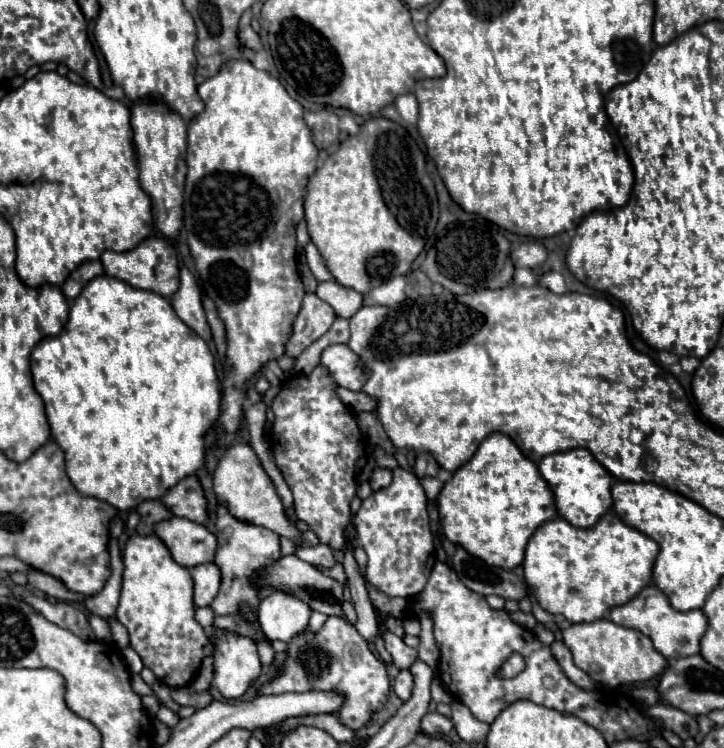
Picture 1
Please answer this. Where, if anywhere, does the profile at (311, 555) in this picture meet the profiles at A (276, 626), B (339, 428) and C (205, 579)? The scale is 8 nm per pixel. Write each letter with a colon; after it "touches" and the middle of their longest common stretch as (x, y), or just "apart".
A: apart
B: touches (328, 546)
C: apart

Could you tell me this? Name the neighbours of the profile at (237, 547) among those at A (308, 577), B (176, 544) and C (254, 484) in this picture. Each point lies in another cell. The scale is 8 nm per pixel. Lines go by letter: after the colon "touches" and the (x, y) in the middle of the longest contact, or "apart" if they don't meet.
A: touches (260, 569)
B: touches (216, 547)
C: touches (248, 521)

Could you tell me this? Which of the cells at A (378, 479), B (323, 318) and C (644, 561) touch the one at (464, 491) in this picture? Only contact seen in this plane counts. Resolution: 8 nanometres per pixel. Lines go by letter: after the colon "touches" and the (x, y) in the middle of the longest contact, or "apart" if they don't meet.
A: apart
B: apart
C: touches (531, 536)

